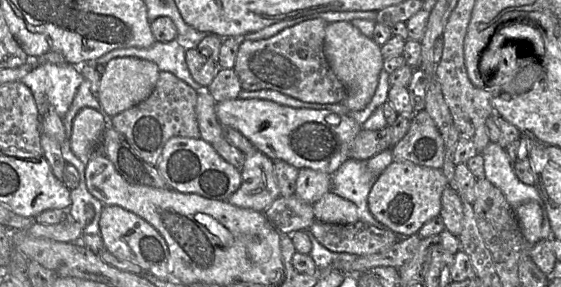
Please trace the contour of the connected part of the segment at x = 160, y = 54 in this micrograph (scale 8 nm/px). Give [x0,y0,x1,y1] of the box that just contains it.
[84,39,205,94]

